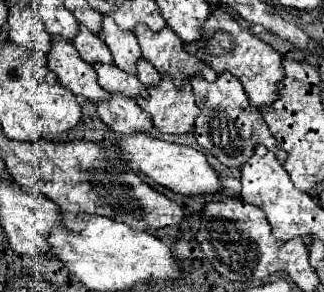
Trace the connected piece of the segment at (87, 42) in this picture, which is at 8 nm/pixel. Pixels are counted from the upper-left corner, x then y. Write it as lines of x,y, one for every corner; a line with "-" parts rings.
79,24
79,32
73,38
73,46
77,48
79,56
85,62
89,62
89,64
95,64
95,62
113,62
107,44
99,36
93,36
83,24

